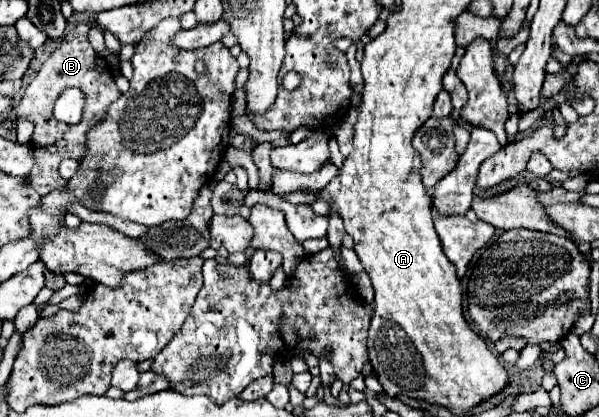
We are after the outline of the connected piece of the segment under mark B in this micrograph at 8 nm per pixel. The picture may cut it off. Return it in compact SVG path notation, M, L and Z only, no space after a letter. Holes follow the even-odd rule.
M76 23L60 43L60 47L44 61L38 75L32 79L32 83L26 87L26 93L16 107L16 115L22 119L28 119L34 123L34 135L32 135L32 149L36 157L36 167L32 167L30 183L33 189L41 196L47 195L54 189L62 189L66 185L66 179L58 173L58 163L66 157L82 159L86 153L86 131L96 125L104 117L104 109L108 109L110 103L114 103L120 97L120 91L112 79L110 67L104 63L104 59L94 51L88 39L90 23ZM66 87L78 87L86 95L86 107L84 117L78 125L66 125L54 119L52 107L56 97Z

